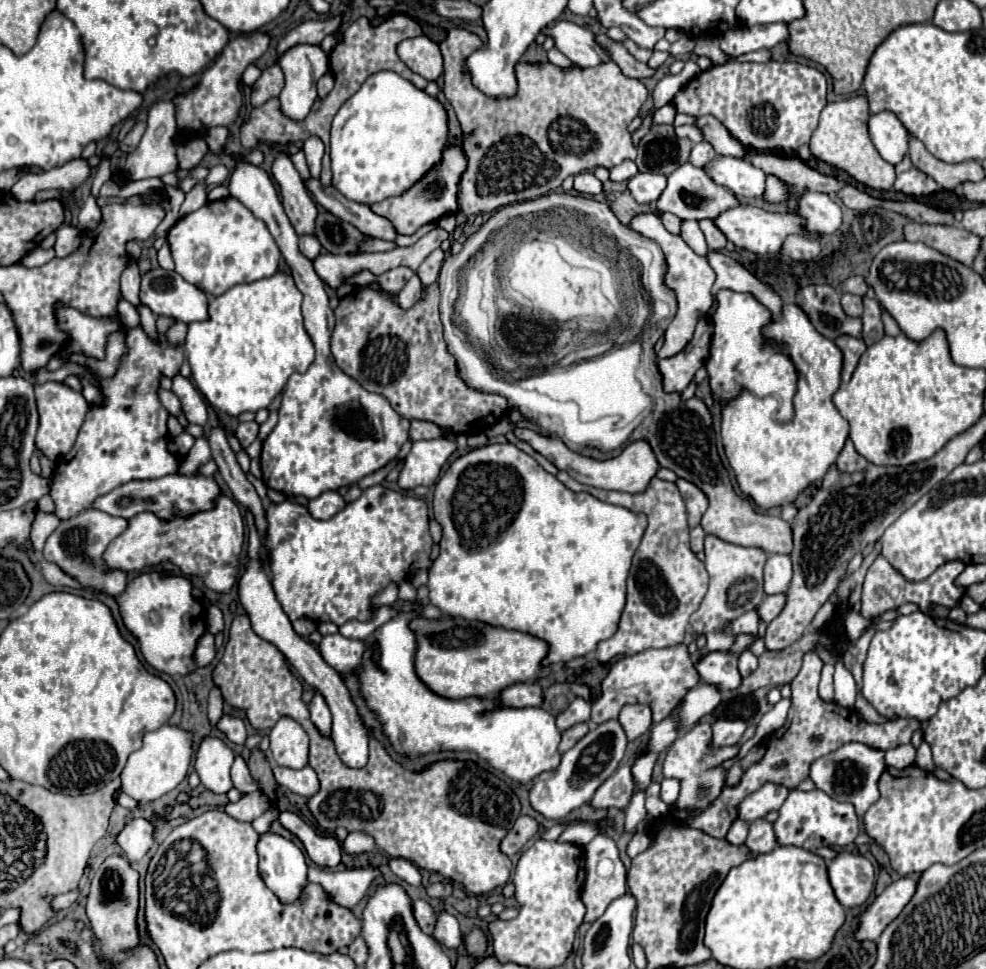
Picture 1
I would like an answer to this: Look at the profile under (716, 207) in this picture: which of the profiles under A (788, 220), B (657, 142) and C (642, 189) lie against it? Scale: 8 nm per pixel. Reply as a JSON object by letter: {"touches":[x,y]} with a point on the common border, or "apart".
{"A":{"touches":[725,210]},"B":{"touches":[677,168]},"C":{"touches":[662,191]}}

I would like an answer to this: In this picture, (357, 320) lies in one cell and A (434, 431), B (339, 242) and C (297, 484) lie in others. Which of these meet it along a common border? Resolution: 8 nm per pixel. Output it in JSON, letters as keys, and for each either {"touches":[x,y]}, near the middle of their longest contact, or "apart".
{"A":{"touches":[430,421]},"B":"apart","C":{"touches":[354,378]}}

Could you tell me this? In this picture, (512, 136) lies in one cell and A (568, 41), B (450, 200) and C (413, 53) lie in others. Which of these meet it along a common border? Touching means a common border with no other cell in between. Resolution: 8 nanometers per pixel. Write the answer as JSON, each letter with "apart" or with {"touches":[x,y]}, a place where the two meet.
{"A":{"touches":[594,66]},"B":{"touches":[464,171]},"C":{"touches":[442,58]}}

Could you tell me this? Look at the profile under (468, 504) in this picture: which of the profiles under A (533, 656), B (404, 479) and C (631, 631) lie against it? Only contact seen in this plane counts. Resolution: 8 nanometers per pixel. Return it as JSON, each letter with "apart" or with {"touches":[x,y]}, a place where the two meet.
{"A":{"touches":[509,629]},"B":{"touches":[437,480]},"C":{"touches":[634,551]}}

